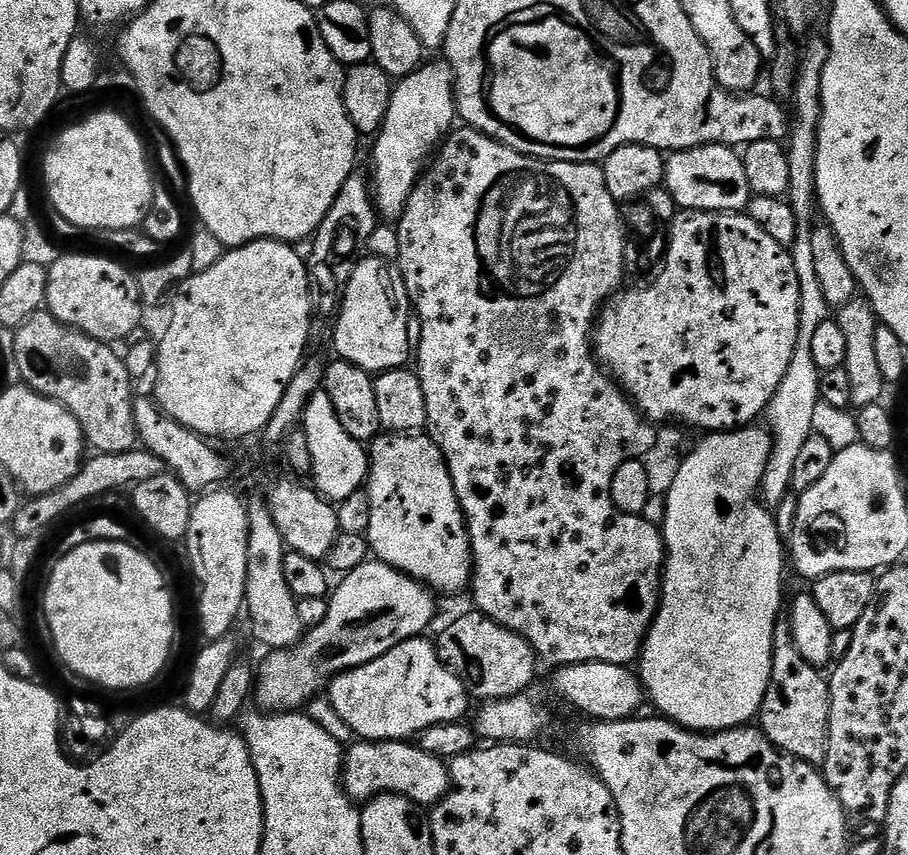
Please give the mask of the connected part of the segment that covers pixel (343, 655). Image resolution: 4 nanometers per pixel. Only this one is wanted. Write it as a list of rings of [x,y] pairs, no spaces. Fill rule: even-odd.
[[[375,558],[347,573],[341,580],[344,581],[337,588],[335,585],[328,600],[326,622],[311,629],[295,648],[277,648],[269,651],[264,665],[258,668],[258,675],[254,680],[254,700],[255,703],[261,704],[257,705],[265,713],[295,712],[303,709],[309,701],[317,698],[318,693],[333,676],[349,672],[351,668],[357,668],[366,662],[374,662],[374,658],[394,650],[394,646],[398,646],[404,640],[424,636],[436,616],[437,597],[425,585]]]

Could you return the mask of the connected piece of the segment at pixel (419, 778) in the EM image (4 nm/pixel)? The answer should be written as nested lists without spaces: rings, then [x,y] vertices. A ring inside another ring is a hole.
[[[360,740],[353,743],[344,754],[342,779],[344,791],[353,802],[367,802],[383,792],[393,792],[410,798],[415,804],[435,806],[452,786],[448,764],[443,759],[427,753],[415,743],[402,740]]]

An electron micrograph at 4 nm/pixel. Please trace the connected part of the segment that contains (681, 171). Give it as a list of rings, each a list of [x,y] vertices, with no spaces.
[[[703,144],[685,152],[673,152],[664,165],[663,187],[681,209],[690,212],[730,212],[740,214],[752,199],[742,156],[726,144]]]

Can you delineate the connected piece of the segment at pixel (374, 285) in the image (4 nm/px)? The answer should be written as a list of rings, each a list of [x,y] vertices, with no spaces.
[[[380,256],[361,259],[352,271],[344,301],[340,303],[339,313],[334,320],[335,355],[370,374],[405,367],[410,360],[408,316],[410,320],[410,301],[399,267]]]

